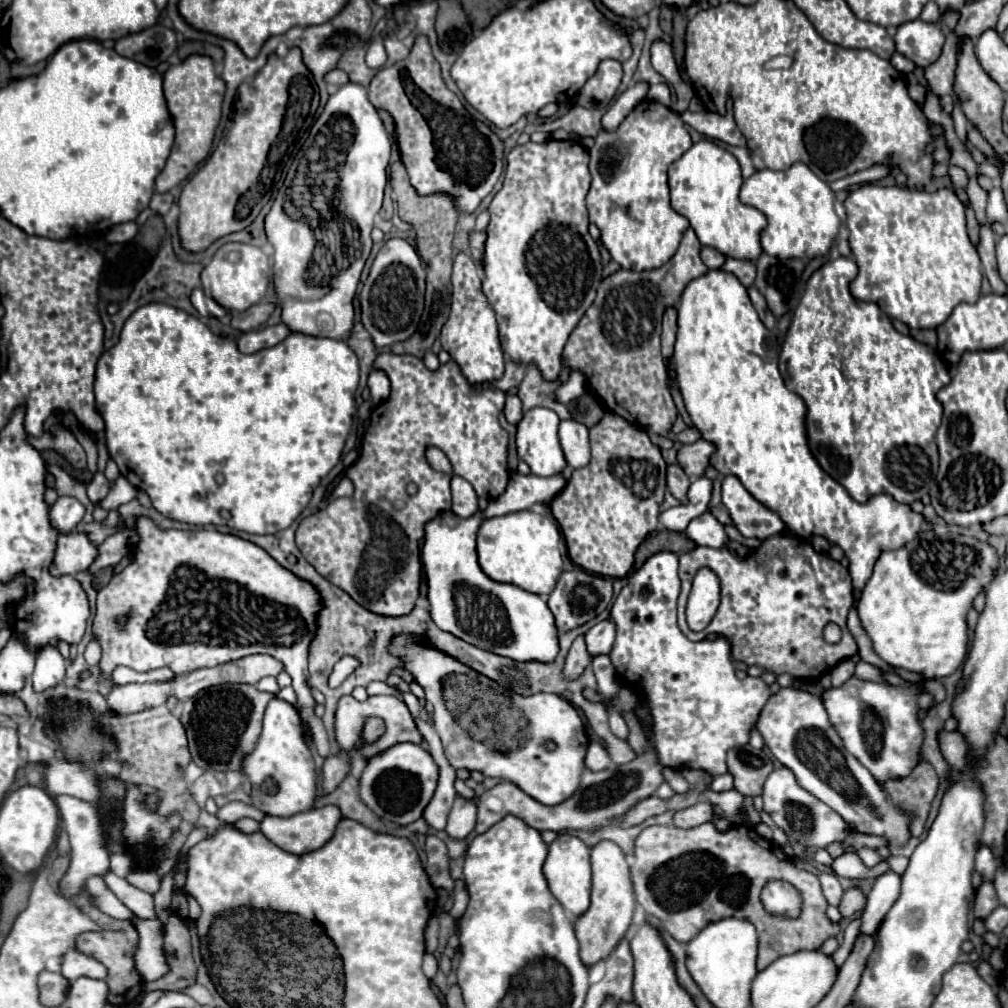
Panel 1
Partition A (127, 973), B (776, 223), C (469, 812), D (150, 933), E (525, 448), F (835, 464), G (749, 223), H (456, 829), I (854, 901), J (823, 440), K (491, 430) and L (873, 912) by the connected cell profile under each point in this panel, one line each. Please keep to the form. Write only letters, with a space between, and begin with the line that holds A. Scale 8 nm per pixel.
A
B
C H
D
E
F J
G
I
K
L

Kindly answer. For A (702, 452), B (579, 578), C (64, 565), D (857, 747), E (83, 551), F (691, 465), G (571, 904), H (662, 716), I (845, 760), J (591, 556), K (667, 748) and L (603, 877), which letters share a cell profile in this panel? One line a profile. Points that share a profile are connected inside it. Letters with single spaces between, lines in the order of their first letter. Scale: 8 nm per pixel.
A F
B
C E
D
G
H K
I
J
L

